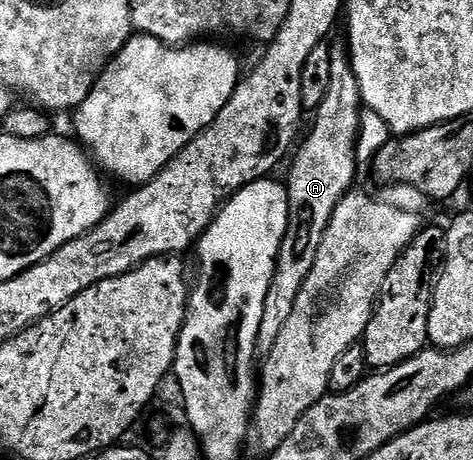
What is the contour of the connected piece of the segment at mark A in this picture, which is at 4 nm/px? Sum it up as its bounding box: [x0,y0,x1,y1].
[256,42,363,355]

